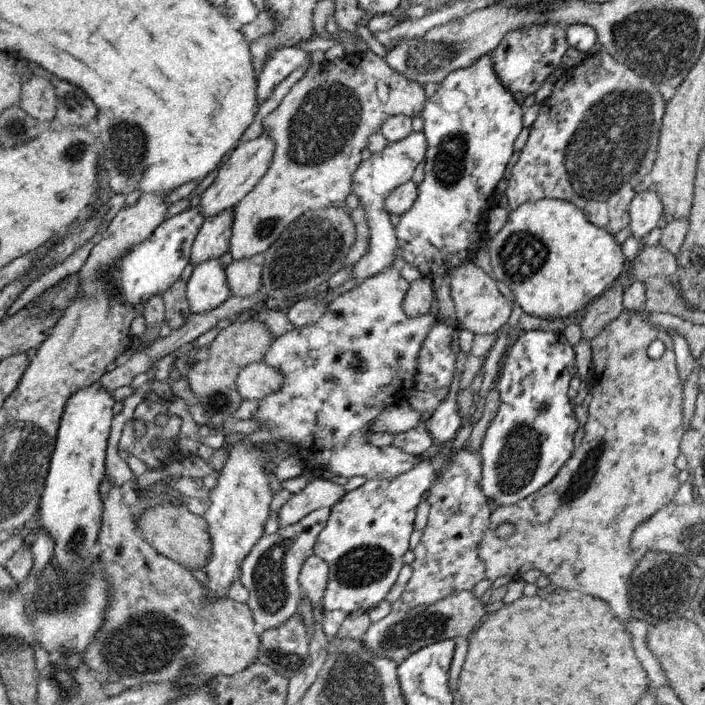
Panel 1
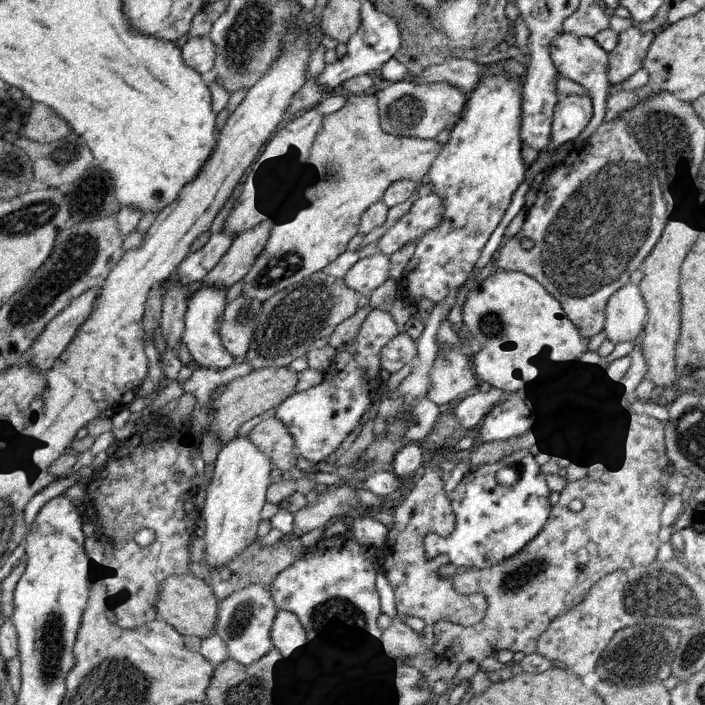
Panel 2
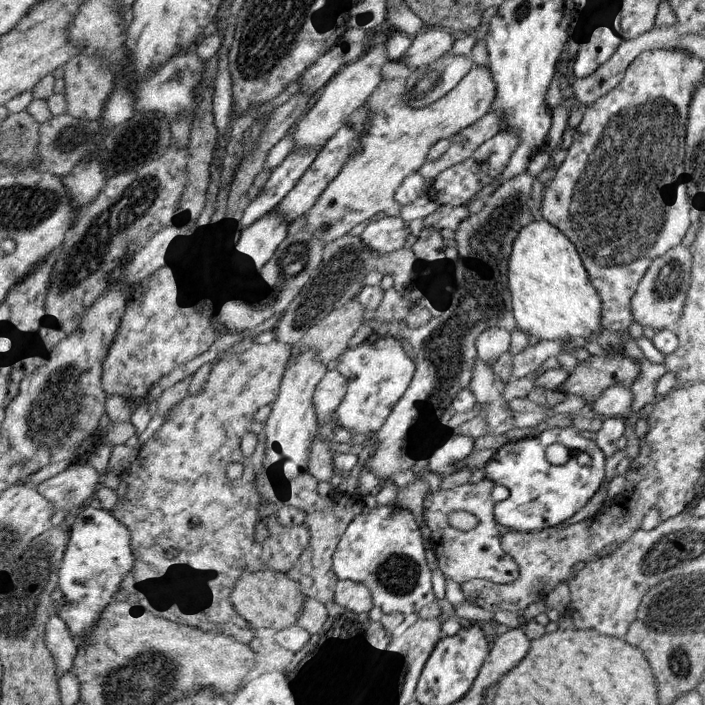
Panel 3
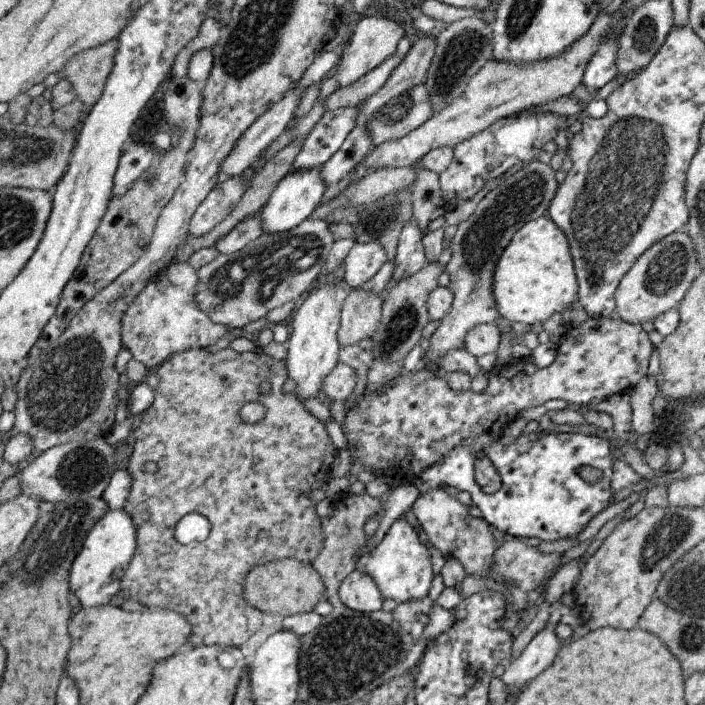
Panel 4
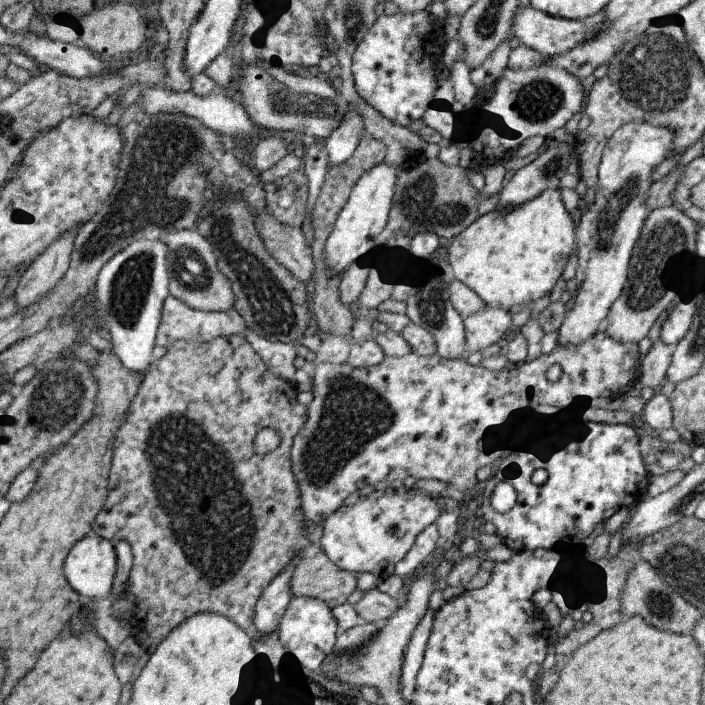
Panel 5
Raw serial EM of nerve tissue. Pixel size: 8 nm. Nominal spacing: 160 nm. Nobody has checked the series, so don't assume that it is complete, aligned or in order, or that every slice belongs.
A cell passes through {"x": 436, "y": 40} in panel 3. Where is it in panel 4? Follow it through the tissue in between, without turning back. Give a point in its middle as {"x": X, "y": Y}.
{"x": 356, "y": 94}

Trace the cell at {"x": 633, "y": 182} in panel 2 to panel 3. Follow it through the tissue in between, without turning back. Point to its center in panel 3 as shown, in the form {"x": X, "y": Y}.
{"x": 623, "y": 189}

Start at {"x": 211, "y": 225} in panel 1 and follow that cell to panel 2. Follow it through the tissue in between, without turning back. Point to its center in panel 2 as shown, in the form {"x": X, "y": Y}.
{"x": 249, "y": 245}

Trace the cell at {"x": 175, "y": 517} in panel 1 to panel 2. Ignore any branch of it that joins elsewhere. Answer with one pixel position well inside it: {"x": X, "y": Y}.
{"x": 188, "y": 603}

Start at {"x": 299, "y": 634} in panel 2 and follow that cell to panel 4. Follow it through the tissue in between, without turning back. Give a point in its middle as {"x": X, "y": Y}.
{"x": 360, "y": 591}

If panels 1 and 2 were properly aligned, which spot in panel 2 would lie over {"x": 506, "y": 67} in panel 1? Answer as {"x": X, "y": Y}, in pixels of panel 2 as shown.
{"x": 509, "y": 137}

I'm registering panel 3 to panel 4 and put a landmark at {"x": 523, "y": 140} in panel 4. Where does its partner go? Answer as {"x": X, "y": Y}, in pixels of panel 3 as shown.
{"x": 525, "y": 132}

